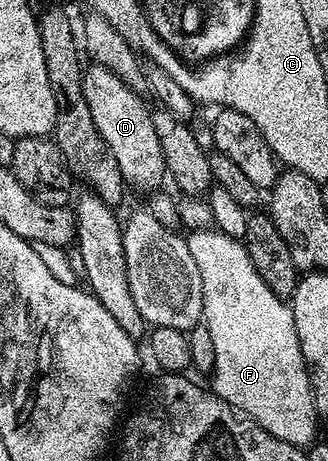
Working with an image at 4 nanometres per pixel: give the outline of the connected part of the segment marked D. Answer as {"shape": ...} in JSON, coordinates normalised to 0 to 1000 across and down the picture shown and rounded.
{"shape":[[[293,137],[274,139],[256,152],[259,169],[253,171],[253,206],[265,206],[265,232],[277,232],[277,258],[290,258],[290,275],[302,275],[302,293],[314,293],[314,310],[326,310],[326,319],[338,319],[338,336],[351,336],[351,354],[363,354],[363,371],[375,380],[375,388],[405,408],[405,401],[418,410],[448,410],[445,414],[488,412],[497,397],[491,390],[506,390],[509,369],[503,362],[503,338],[497,336],[497,319],[485,310],[485,293],[473,293],[473,267],[466,265],[466,245],[460,236],[451,236],[439,228],[433,204],[418,202],[399,189],[387,189],[387,180],[375,171],[363,171],[363,163],[351,163],[320,141],[302,141]]]}

